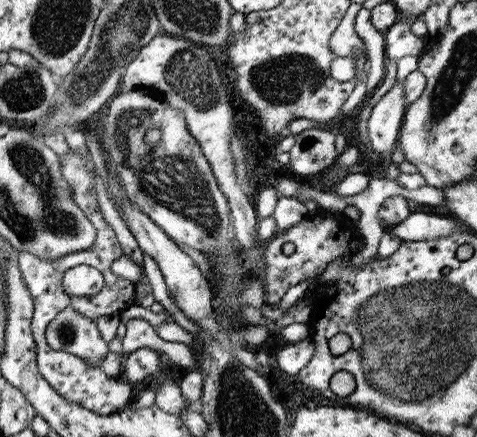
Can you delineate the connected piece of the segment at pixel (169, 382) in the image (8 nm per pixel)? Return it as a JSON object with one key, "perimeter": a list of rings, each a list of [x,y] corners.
{"perimeter":[[[149,348],[129,352],[123,361],[121,380],[133,382],[145,380],[154,390],[154,405],[165,414],[179,416],[195,409],[182,396],[178,377],[159,361],[159,354]]]}

